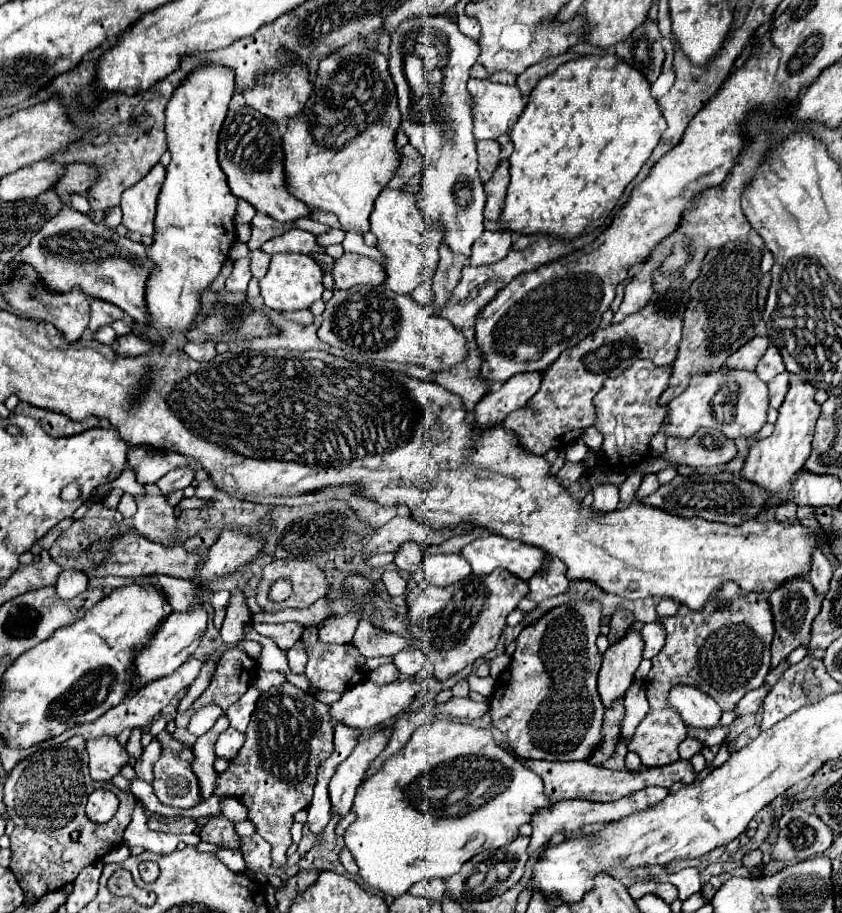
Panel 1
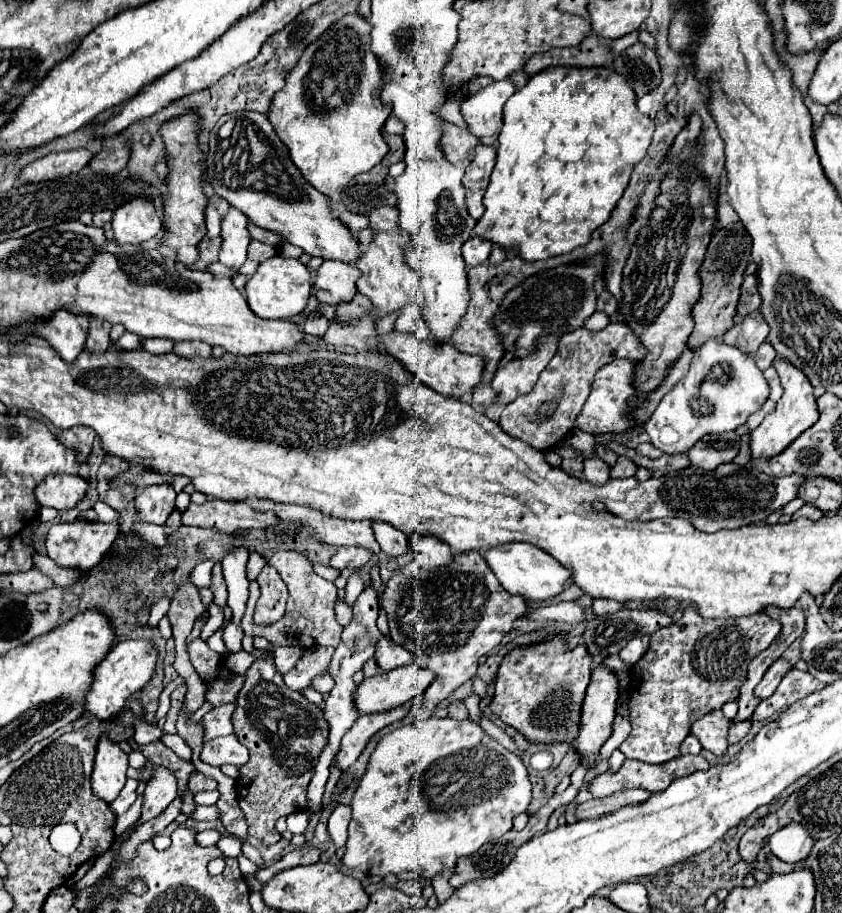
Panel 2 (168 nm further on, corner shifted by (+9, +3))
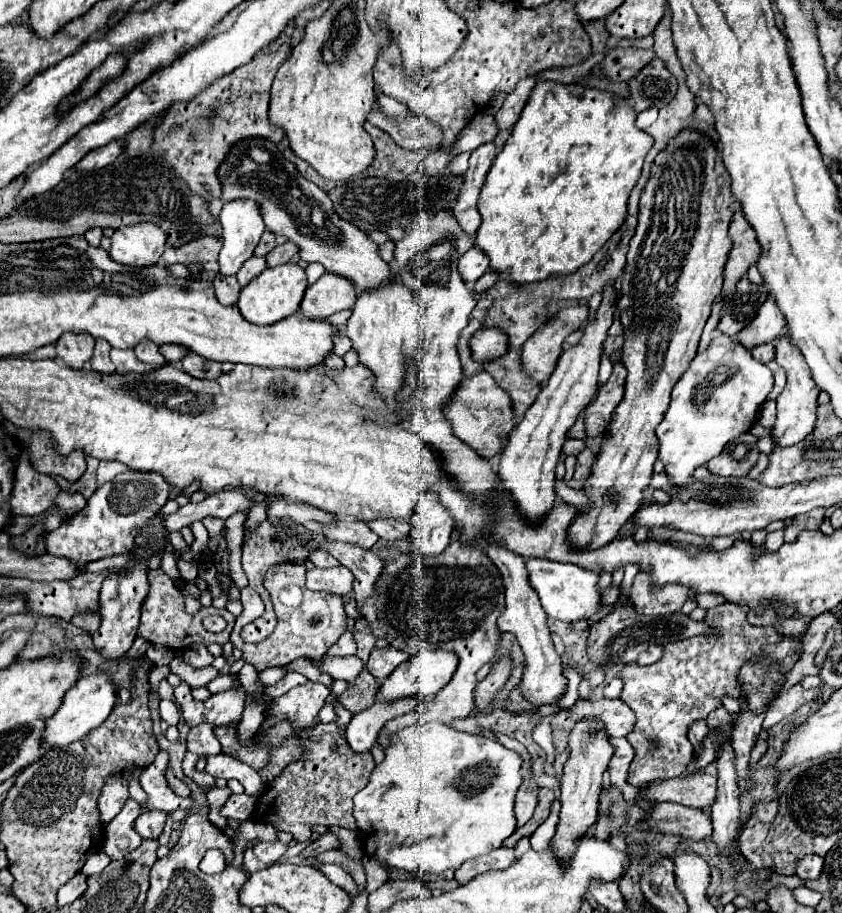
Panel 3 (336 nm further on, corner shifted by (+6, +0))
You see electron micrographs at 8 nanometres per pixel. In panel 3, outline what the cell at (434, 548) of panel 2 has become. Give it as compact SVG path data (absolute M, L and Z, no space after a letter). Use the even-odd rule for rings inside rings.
M426 495L412 517L412 549L424 557L440 555L450 545L454 521L434 495Z

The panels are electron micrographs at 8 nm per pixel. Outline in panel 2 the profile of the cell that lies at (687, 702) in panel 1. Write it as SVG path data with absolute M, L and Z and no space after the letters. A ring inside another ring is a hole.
M715 710L715 712L709 712L707 716L703 716L701 720L693 722L691 734L695 734L699 738L699 742L705 750L713 752L715 756L723 756L729 748L729 742L727 742L729 724L731 724L731 720L727 720L721 710Z

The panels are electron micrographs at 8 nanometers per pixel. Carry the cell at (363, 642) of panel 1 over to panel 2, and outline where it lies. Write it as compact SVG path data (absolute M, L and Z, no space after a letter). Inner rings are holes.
M277 552L269 558L269 564L279 572L279 576L289 588L285 616L271 626L255 626L253 624L255 608L245 608L245 614L241 618L243 634L261 636L269 640L273 646L295 644L297 648L311 648L311 646L333 646L335 648L337 644L340 644L343 626L335 620L335 600L337 600L335 584L317 576L313 572L311 562L297 552Z

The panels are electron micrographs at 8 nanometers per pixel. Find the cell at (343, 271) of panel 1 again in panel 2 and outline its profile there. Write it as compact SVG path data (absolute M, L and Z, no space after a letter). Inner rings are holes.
M325 260L315 278L313 278L313 292L315 298L321 304L337 306L341 302L351 302L355 296L355 280L359 278L359 272L353 264L337 262L337 260Z

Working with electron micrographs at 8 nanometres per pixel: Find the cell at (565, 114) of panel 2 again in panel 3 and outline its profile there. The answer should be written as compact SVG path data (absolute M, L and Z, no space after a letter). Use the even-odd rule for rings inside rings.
M540 81L534 87L534 91L530 93L530 99L526 101L526 107L522 109L522 115L520 115L518 123L514 125L504 149L494 159L494 163L486 175L486 183L482 187L480 199L478 199L478 211L482 215L482 225L476 231L476 245L488 255L490 267L498 273L502 273L510 267L512 269L510 279L514 283L532 283L532 281L546 279L546 277L558 275L558 273L562 273L562 275L574 273L578 269L578 265L588 263L592 259L592 255L602 247L602 243L606 243L606 239L610 239L610 235L624 223L628 195L640 177L644 159L646 159L648 151L652 149L652 145L654 145L652 135L636 127L636 111L624 97L620 97L612 91L584 87L582 83L562 85L562 83L554 83L554 81Z

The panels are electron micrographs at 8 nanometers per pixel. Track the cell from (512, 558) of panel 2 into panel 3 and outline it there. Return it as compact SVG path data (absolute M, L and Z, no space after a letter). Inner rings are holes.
M528 559L528 583L538 593L542 609L548 617L560 621L576 621L586 615L592 615L600 607L600 593L596 591L598 573L586 571L572 563L556 563L548 559Z

